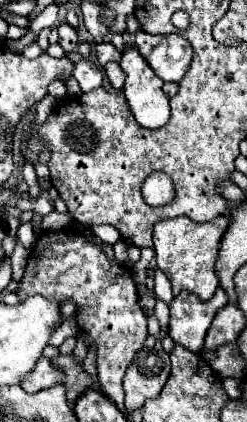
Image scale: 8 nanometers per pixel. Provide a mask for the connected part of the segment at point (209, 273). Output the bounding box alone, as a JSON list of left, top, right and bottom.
[154,216,230,300]

